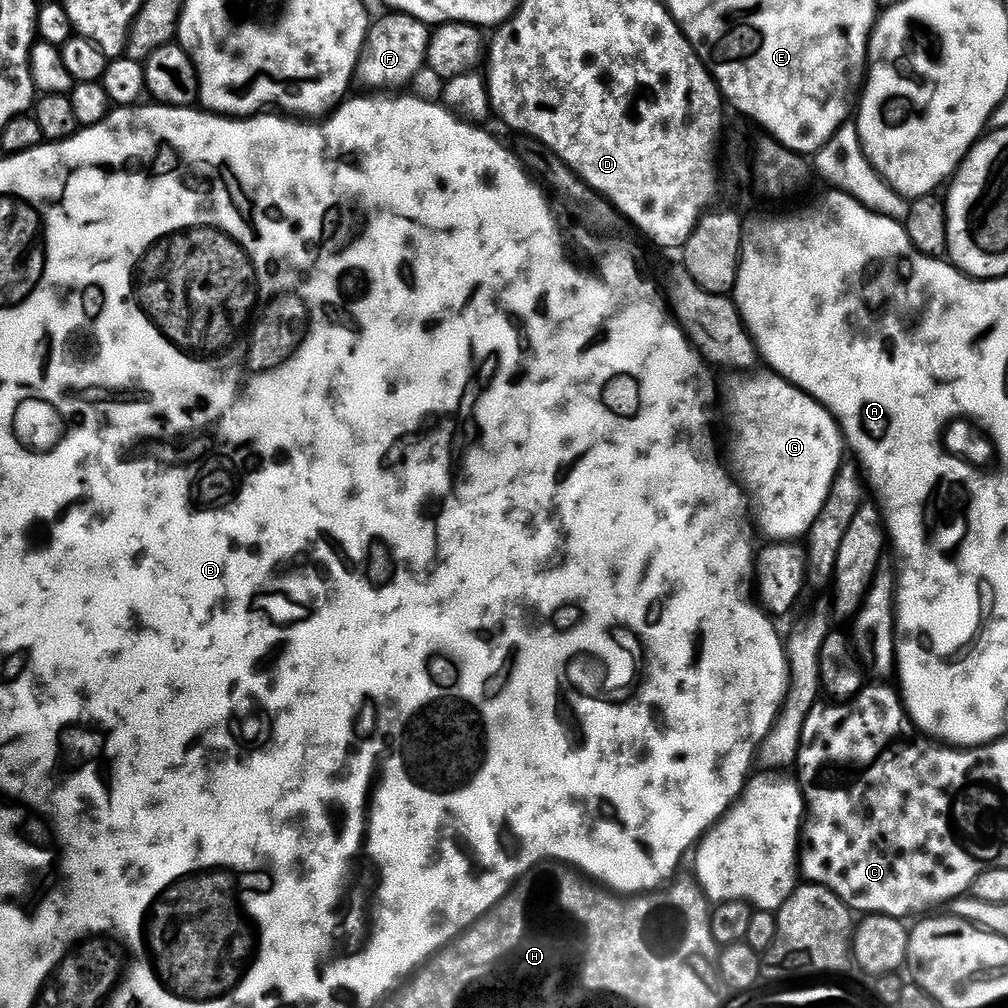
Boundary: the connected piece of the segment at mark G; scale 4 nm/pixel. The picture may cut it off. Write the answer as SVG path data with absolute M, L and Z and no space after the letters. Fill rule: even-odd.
M775 374L756 375L749 375L744 388L738 389L732 396L736 424L740 427L736 432L736 462L740 466L739 475L742 478L744 475L749 484L747 487L760 492L760 524L769 536L767 539L772 542L792 542L807 537L818 514L822 514L822 506L826 506L834 478L845 459L846 441L836 419L812 396L807 396L789 380Z

